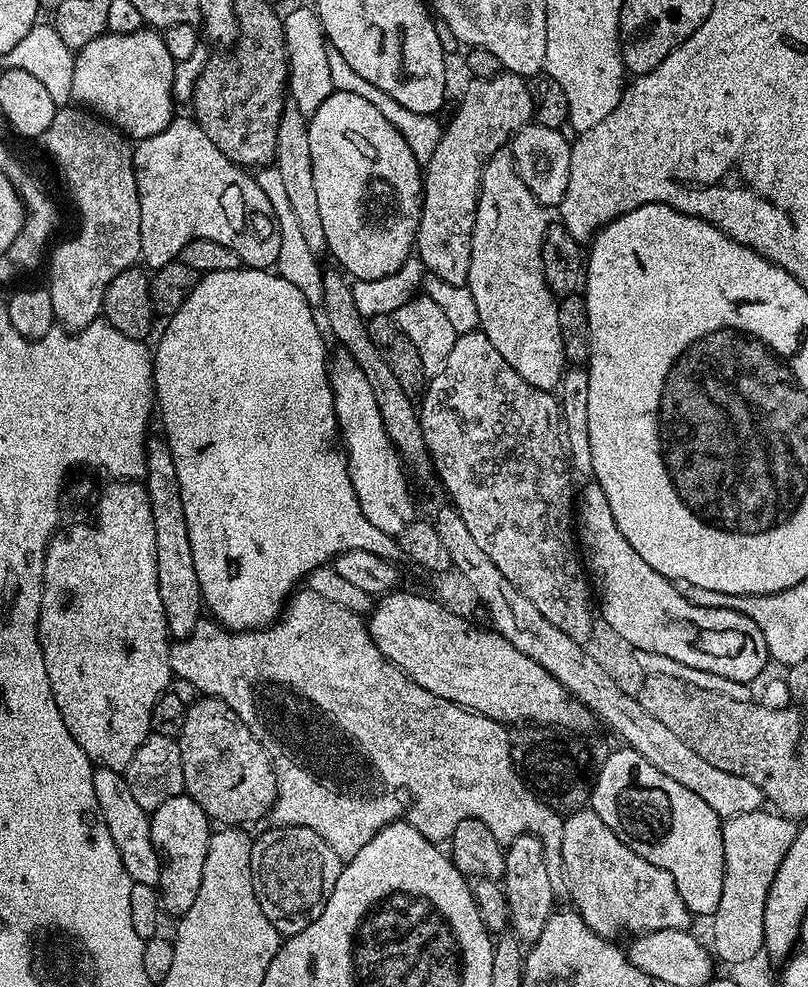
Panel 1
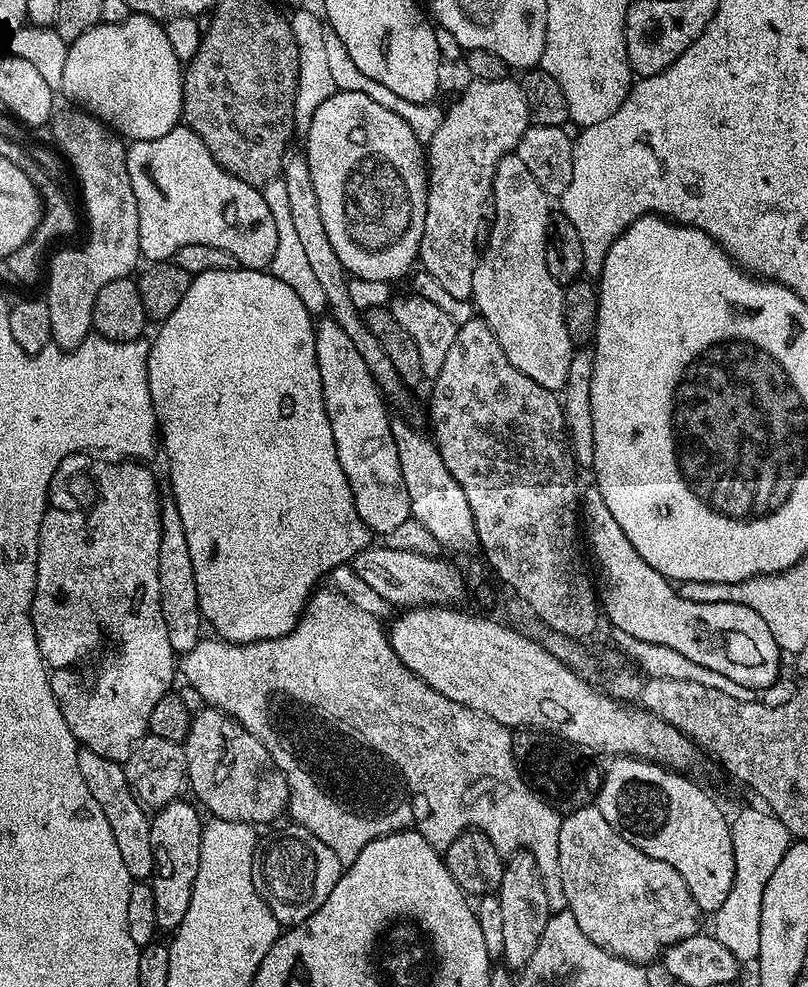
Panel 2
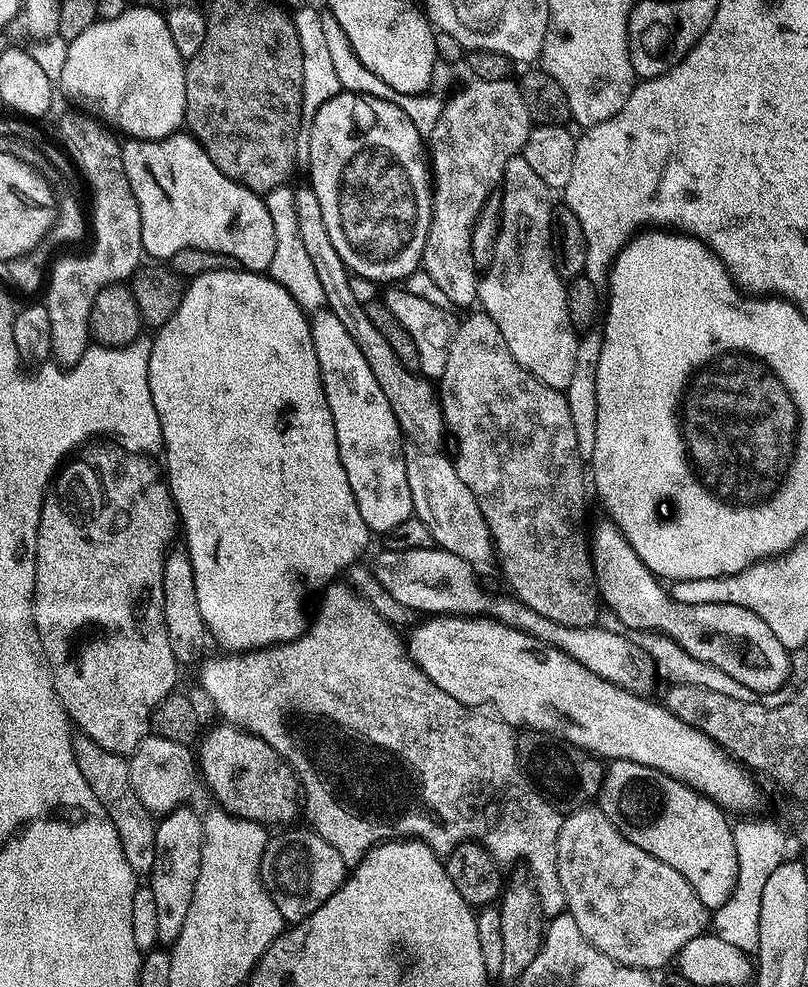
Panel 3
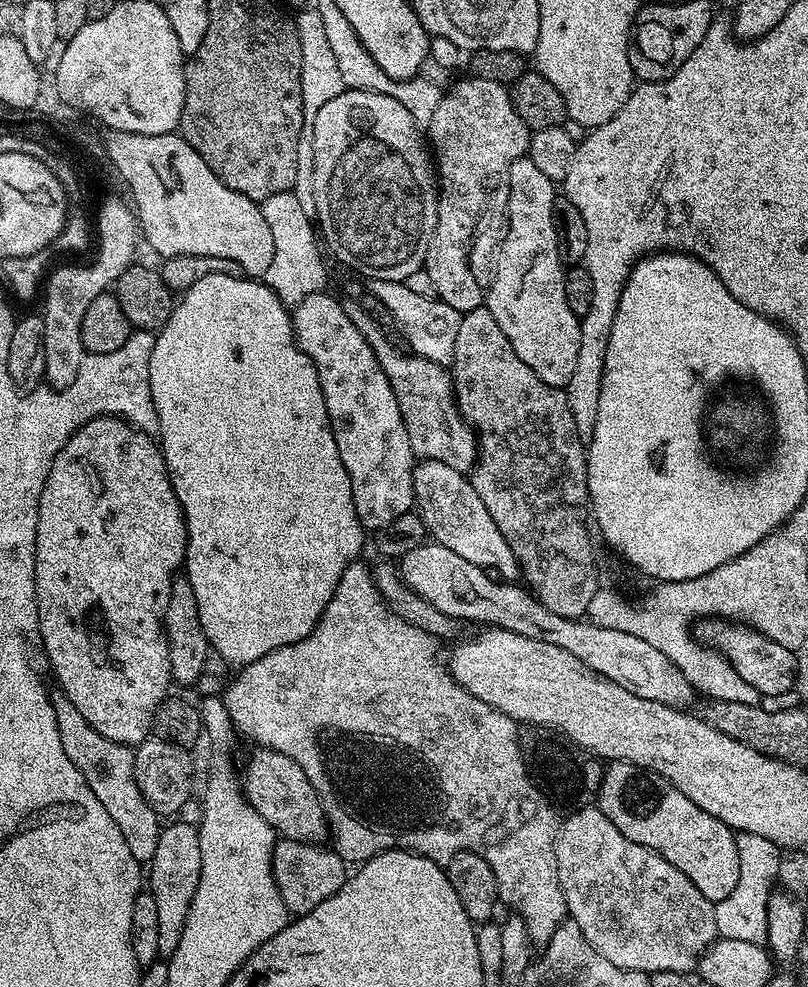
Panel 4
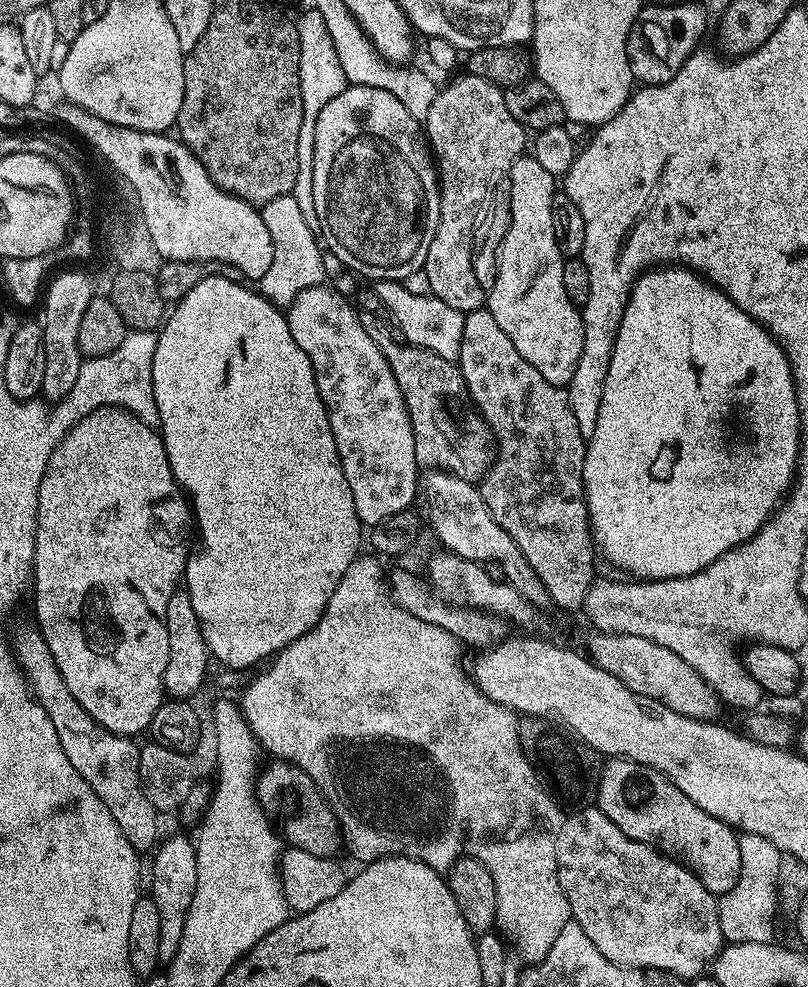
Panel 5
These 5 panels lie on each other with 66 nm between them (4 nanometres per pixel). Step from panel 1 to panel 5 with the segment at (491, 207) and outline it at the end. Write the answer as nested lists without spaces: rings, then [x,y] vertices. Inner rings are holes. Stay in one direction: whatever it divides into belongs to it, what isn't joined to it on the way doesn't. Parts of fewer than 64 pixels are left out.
[[[525,154],[512,161],[512,169],[506,177],[506,185],[508,184],[508,220],[512,225],[504,232],[504,241],[500,244],[500,261],[496,264],[496,281],[493,282],[492,288],[486,292],[486,307],[490,314],[494,314],[494,322],[498,322],[498,326],[502,326],[502,331],[508,335],[510,342],[514,342],[518,354],[522,354],[522,358],[526,358],[526,362],[530,362],[530,366],[534,366],[534,370],[538,370],[538,374],[542,374],[542,378],[546,378],[546,382],[566,386],[570,382],[570,378],[574,374],[574,366],[578,366],[578,358],[582,355],[582,338],[584,337],[584,317],[581,309],[566,294],[566,286],[562,286],[562,270],[564,269],[565,257],[561,256],[558,250],[558,242],[554,242],[554,214],[552,213],[552,203],[558,191],[557,177],[550,174],[550,170],[546,170],[546,166],[542,166],[542,162],[538,162],[531,156]]]

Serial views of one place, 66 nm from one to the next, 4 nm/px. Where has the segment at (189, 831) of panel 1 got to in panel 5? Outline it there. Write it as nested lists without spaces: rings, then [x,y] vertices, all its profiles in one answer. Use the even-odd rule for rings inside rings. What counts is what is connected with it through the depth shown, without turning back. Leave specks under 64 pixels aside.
[[[172,836],[155,849],[152,860],[152,889],[150,895],[154,906],[158,906],[158,958],[166,966],[175,961],[180,948],[186,942],[184,931],[189,931],[192,905],[196,902],[198,866],[195,864],[196,845],[184,836]]]

